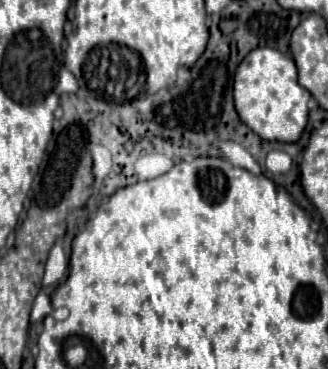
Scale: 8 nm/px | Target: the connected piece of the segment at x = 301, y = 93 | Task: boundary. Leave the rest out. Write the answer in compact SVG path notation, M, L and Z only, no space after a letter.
M274 48L252 50L234 72L234 104L242 122L262 140L296 142L308 122L310 92L296 80L296 66Z

